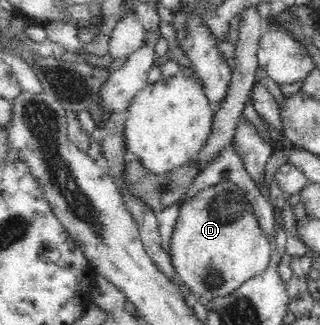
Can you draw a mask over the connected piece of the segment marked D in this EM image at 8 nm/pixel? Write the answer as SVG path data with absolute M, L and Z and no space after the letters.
M219 182L198 192L180 205L168 253L177 271L177 277L189 287L195 299L210 301L231 294L247 280L261 274L269 264L272 249L269 239L261 231L245 192L233 183Z

